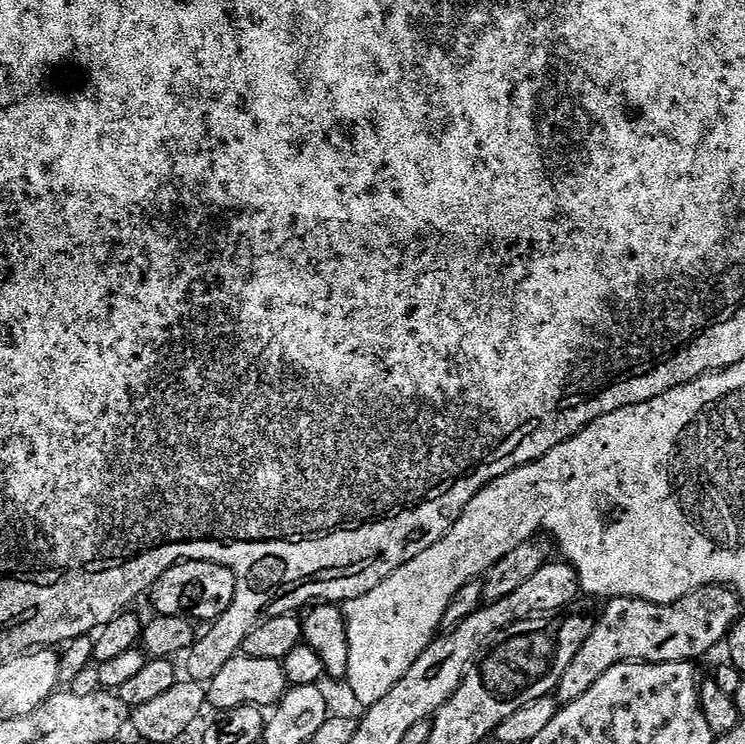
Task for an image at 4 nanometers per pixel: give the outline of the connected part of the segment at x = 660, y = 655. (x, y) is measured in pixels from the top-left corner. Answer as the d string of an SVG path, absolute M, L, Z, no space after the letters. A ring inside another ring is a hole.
M718 586L700 588L672 604L651 604L648 600L631 598L612 598L607 604L604 617L595 621L592 633L578 650L574 662L570 662L570 670L562 674L558 689L561 701L576 700L586 694L586 690L590 690L590 686L594 686L594 682L606 674L606 670L619 664L665 664L679 660L696 662L715 644L723 645L728 639L729 632L720 626L718 616Z

